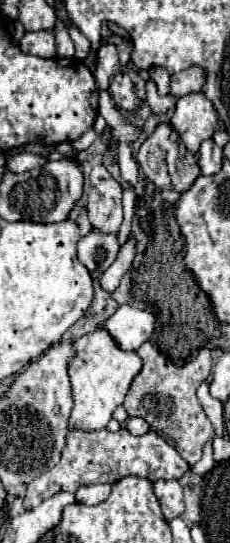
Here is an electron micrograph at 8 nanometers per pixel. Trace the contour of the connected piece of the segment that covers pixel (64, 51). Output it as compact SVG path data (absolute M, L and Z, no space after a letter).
M56 20L56 56L74 58L74 42L62 20Z

